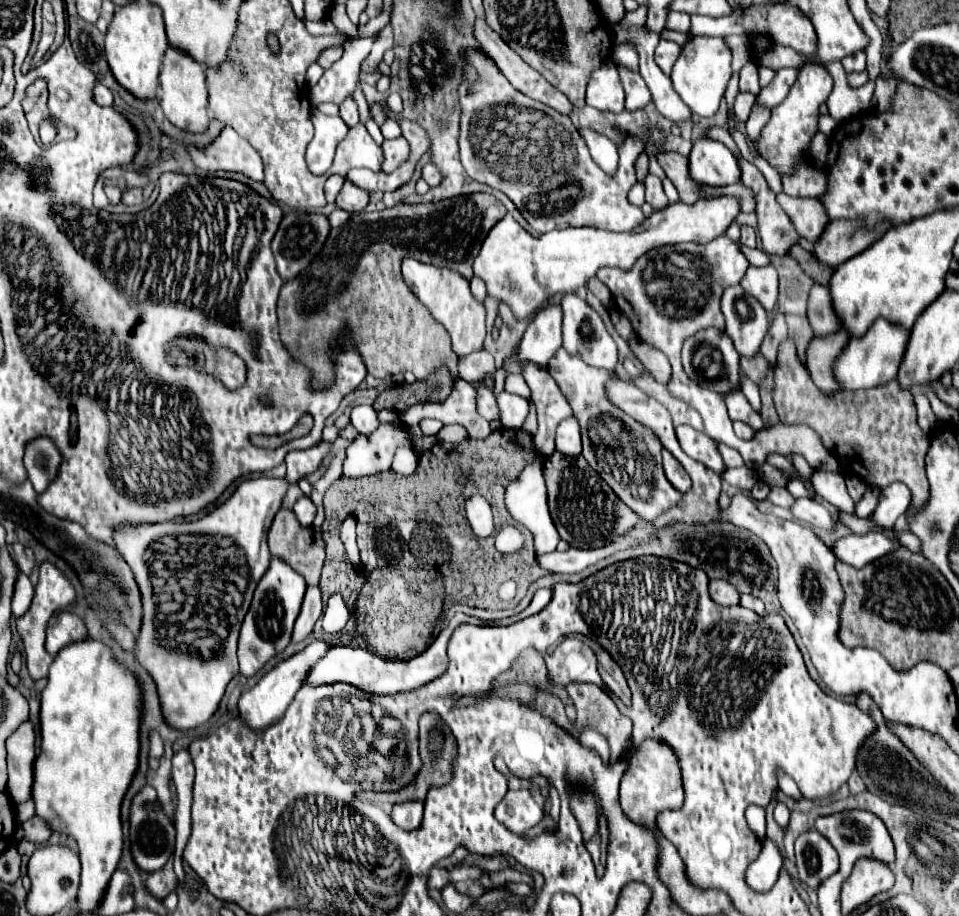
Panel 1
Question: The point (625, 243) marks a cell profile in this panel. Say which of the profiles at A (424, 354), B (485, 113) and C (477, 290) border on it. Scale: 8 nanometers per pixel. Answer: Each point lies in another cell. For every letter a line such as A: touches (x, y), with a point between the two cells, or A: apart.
A: touches (483, 240)
B: touches (592, 226)
C: touches (484, 282)

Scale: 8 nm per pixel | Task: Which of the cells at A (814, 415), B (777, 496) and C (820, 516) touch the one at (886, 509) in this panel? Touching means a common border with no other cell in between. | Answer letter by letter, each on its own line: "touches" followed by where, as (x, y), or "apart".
A: touches (906, 486)
B: apart
C: apart

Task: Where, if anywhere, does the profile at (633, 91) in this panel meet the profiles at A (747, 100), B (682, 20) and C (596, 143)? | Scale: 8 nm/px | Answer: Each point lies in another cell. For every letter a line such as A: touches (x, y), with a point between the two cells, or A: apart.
A: apart
B: apart
C: apart

